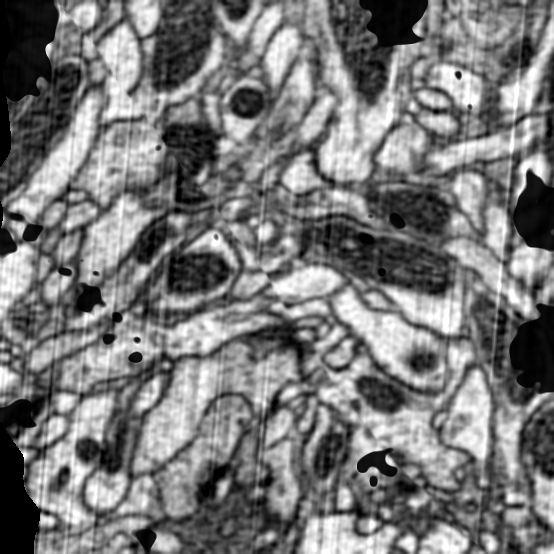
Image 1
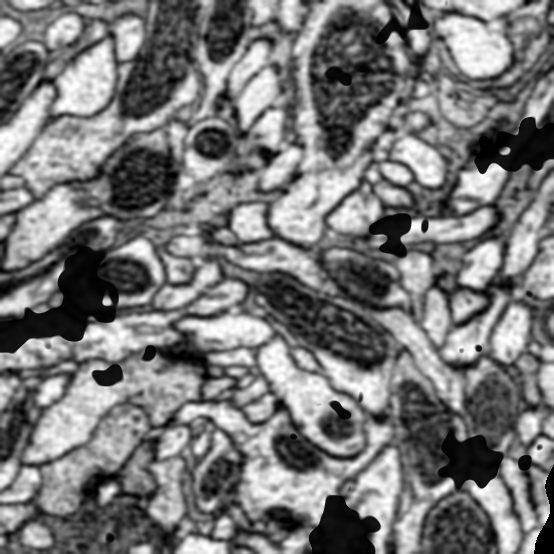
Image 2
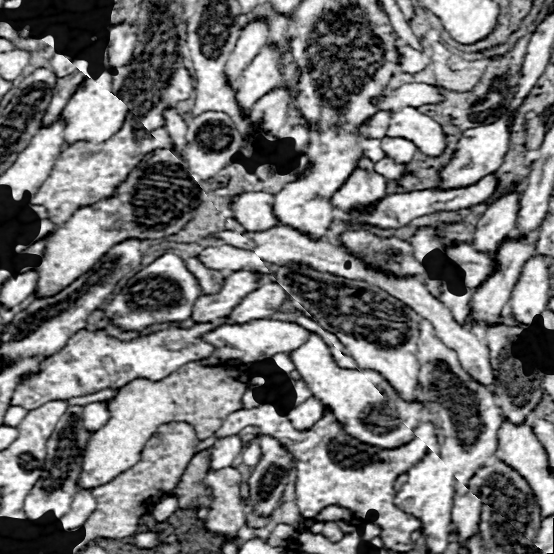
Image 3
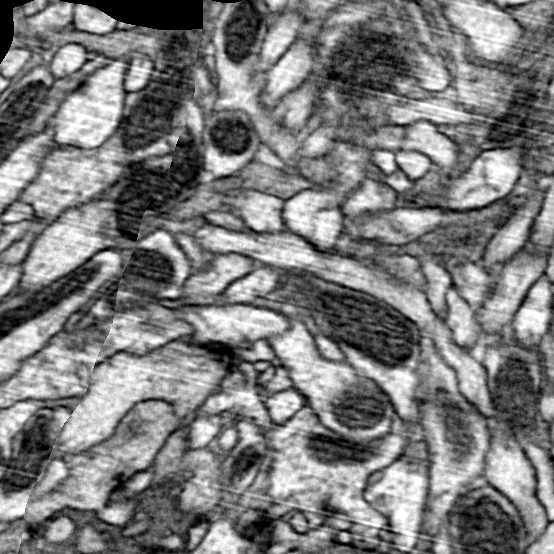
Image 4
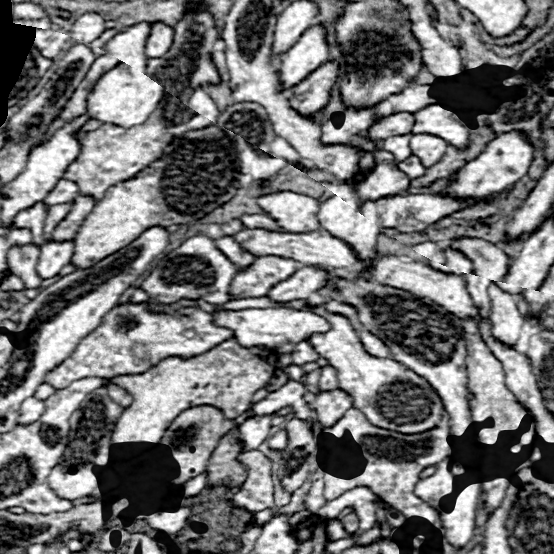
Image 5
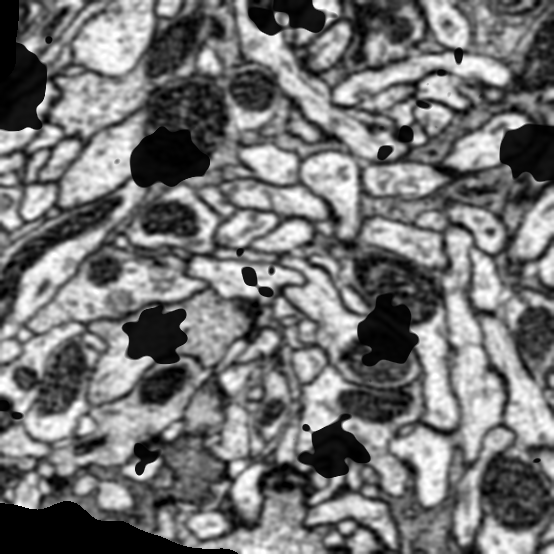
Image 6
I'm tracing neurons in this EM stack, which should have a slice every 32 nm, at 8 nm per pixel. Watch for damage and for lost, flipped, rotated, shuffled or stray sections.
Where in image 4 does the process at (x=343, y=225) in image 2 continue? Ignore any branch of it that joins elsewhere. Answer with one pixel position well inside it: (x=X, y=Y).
(x=374, y=196)

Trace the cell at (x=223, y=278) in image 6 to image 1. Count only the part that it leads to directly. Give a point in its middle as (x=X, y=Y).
(x=319, y=281)

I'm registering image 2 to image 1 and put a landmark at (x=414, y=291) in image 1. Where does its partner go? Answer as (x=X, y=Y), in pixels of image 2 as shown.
(x=343, y=359)

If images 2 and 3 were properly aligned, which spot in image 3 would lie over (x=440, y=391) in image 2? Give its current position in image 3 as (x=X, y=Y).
(x=466, y=361)

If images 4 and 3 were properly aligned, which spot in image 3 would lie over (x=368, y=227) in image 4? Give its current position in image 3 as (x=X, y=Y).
(x=358, y=215)

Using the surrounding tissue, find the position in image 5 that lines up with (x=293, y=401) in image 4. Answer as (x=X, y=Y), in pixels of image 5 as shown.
(x=340, y=401)

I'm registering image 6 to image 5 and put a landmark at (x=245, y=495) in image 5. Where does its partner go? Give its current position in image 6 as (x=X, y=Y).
(x=218, y=448)

